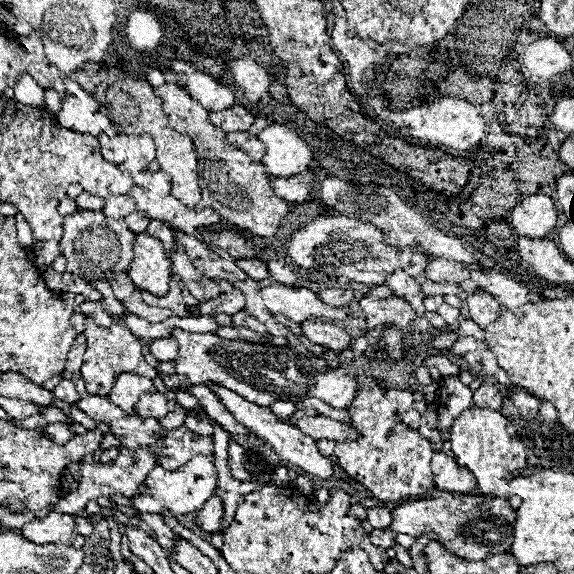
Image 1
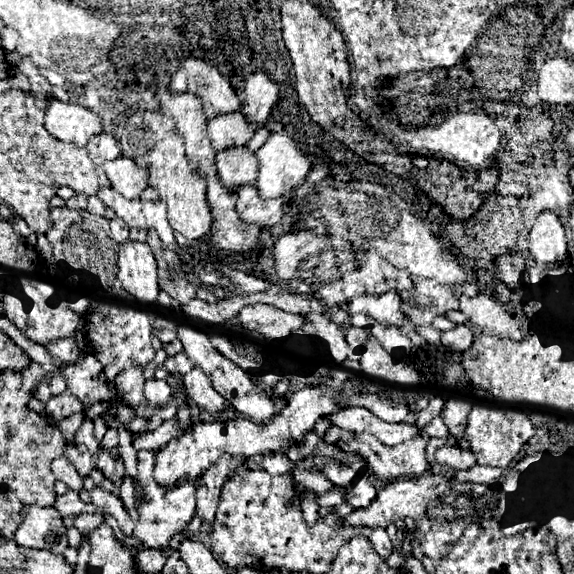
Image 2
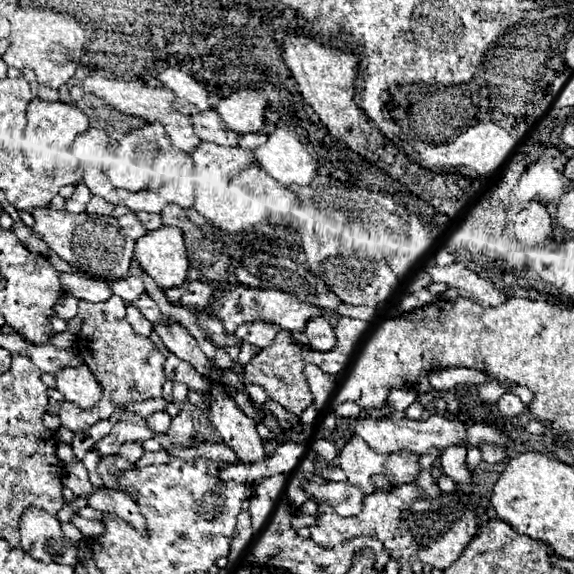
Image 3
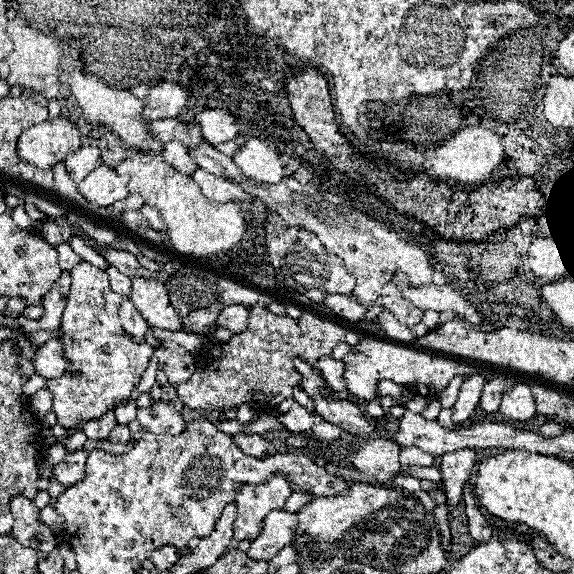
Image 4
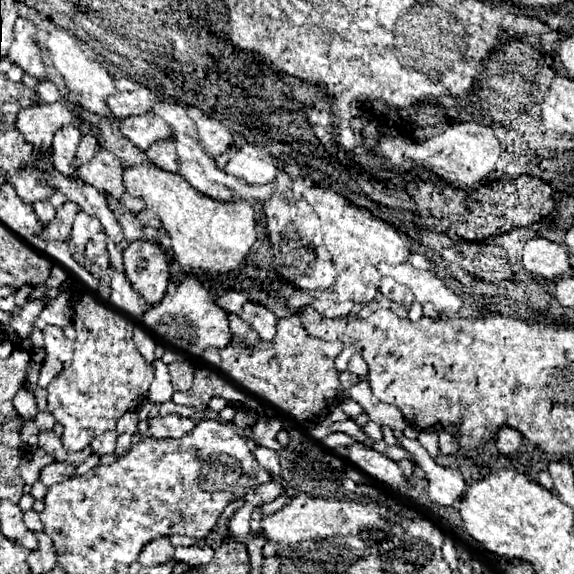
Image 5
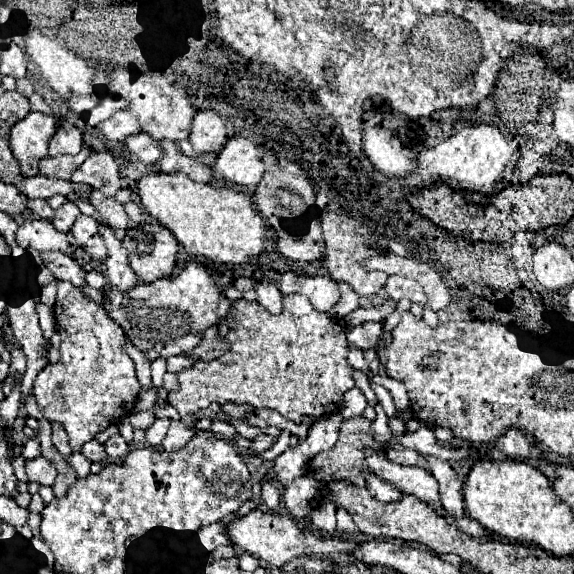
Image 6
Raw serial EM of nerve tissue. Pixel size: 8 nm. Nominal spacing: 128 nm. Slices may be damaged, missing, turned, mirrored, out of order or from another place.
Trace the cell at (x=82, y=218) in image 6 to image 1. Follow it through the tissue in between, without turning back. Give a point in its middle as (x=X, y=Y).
(x=116, y=208)

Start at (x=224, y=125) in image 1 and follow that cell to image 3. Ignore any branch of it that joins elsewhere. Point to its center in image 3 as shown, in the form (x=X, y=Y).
(x=208, y=128)

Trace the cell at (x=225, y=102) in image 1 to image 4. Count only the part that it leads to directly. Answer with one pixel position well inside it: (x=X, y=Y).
(x=167, y=100)

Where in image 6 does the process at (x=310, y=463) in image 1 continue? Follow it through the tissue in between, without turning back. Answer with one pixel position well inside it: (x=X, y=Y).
(x=120, y=275)

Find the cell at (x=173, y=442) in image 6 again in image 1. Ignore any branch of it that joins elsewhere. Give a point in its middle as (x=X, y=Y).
(x=153, y=404)

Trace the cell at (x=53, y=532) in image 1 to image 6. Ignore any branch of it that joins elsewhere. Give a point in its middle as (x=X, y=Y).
(x=6, y=509)

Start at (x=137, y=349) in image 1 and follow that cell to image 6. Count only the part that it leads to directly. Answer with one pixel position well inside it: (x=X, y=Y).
(x=95, y=384)

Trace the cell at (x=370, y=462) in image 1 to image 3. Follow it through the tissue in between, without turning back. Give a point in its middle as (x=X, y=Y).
(x=401, y=468)

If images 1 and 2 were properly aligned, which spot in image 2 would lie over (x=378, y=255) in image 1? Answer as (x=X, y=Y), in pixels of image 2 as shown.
(x=381, y=270)

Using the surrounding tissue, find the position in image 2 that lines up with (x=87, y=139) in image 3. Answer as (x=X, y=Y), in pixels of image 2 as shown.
(x=94, y=142)

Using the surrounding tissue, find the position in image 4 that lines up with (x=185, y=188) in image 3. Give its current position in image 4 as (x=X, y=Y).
(x=160, y=199)

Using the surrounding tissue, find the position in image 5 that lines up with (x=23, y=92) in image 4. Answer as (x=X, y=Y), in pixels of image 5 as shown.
(x=29, y=69)

